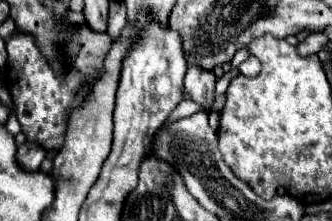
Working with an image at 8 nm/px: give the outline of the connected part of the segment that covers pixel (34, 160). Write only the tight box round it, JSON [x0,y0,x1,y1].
[18,142,46,172]

